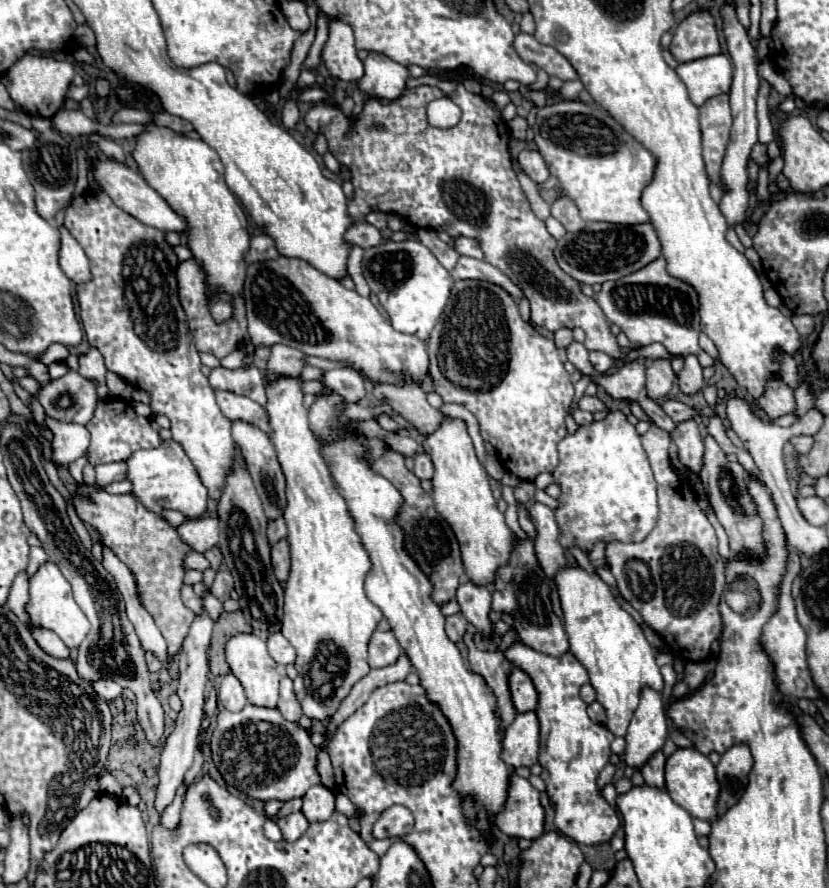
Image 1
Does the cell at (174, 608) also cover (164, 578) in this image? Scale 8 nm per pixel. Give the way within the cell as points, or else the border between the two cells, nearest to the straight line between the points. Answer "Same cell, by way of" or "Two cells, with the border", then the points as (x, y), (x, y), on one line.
Same cell, by way of (171, 593)

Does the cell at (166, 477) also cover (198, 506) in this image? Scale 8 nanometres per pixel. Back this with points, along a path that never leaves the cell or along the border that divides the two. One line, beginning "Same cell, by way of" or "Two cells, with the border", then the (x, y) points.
Same cell, by way of (187, 485)

